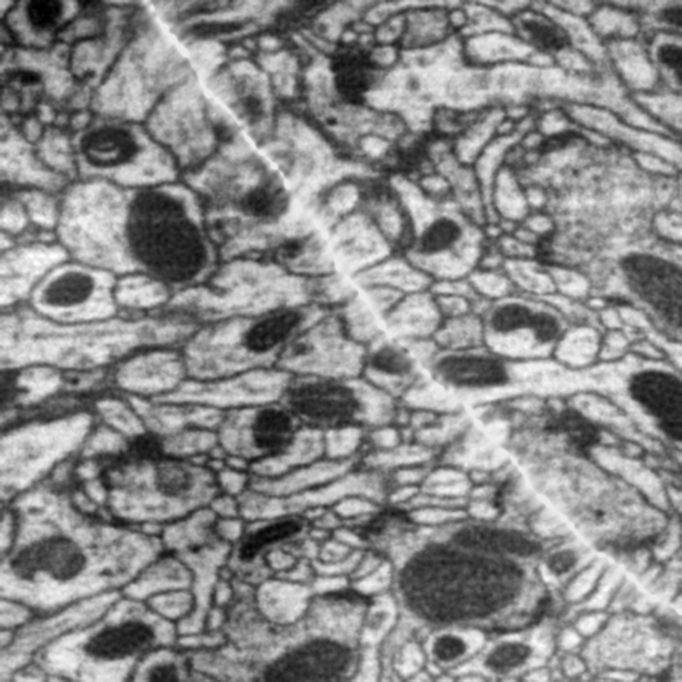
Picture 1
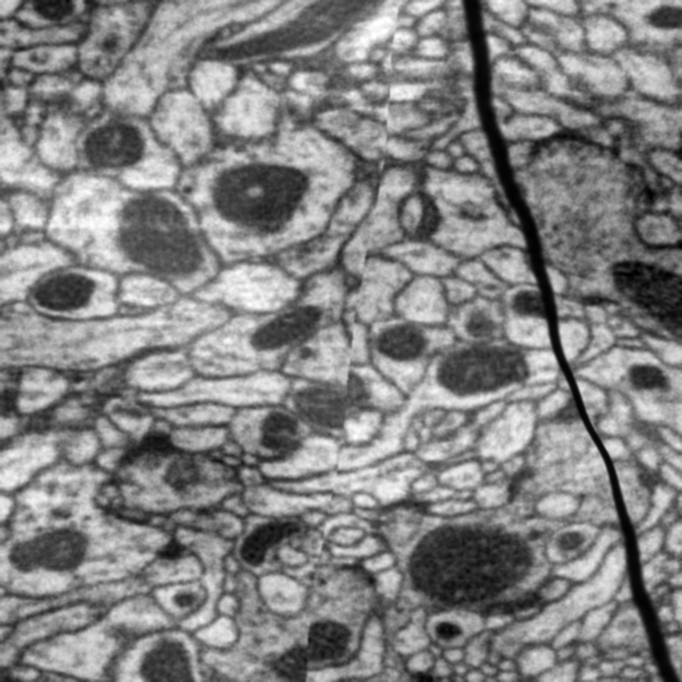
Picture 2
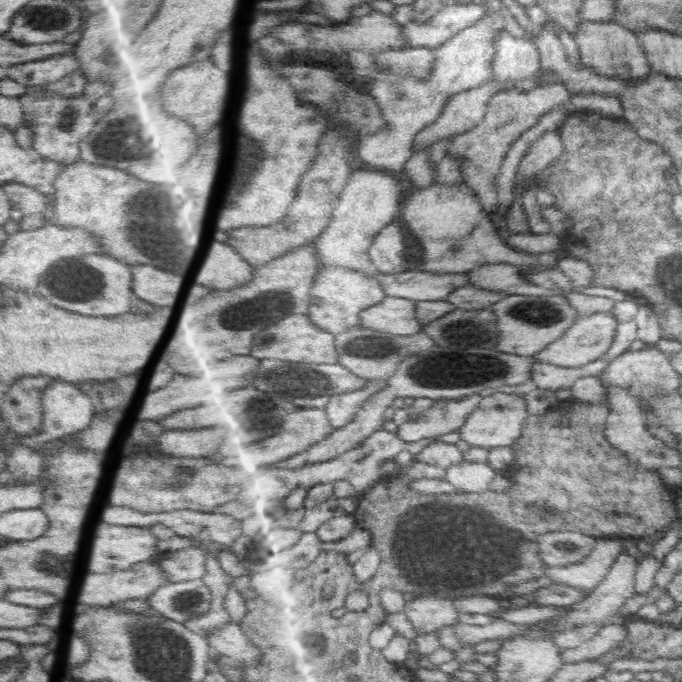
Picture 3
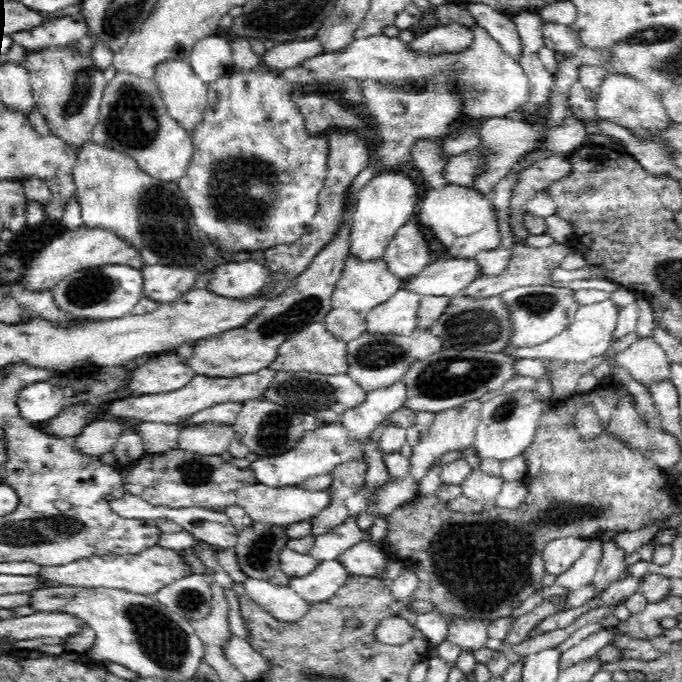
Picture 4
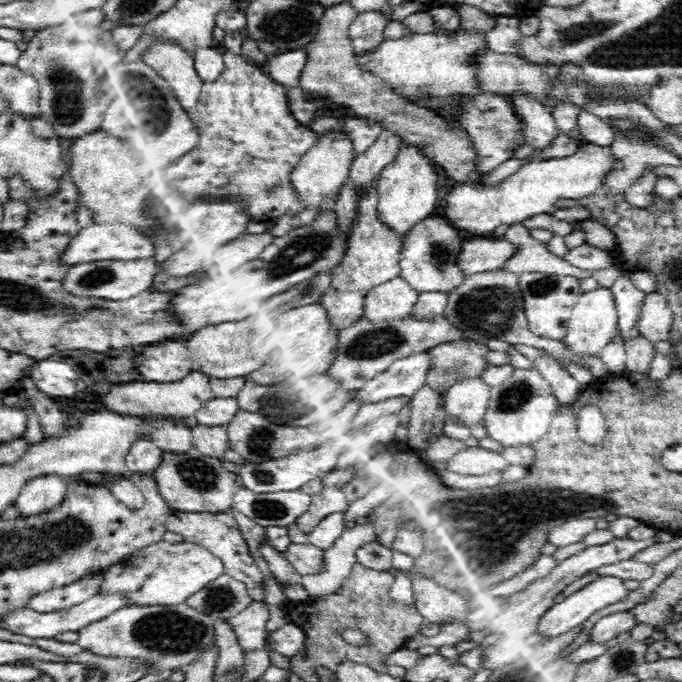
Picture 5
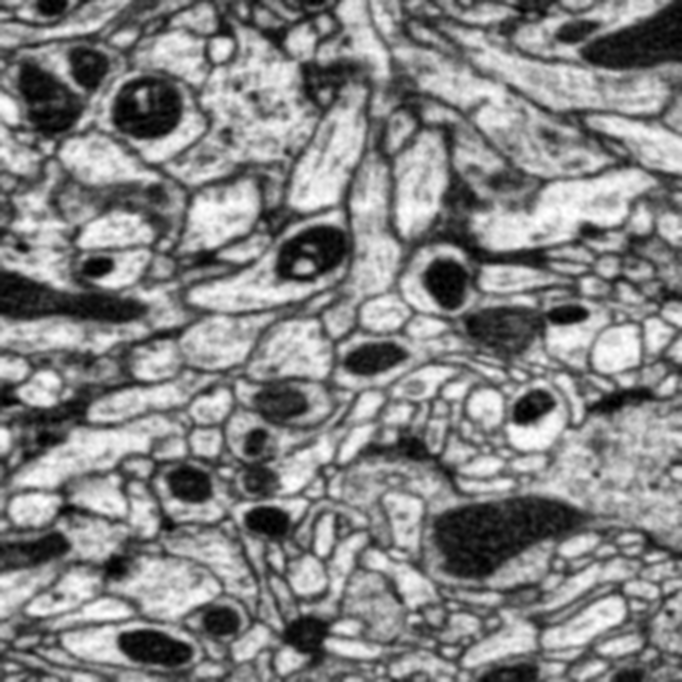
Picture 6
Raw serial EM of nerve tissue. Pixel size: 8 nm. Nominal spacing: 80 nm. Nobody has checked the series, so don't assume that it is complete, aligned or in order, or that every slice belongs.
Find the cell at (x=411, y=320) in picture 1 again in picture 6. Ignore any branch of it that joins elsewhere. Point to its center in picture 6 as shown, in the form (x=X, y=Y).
(x=385, y=314)

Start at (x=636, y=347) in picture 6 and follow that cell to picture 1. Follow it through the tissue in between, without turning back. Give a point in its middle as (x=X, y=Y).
(x=580, y=346)

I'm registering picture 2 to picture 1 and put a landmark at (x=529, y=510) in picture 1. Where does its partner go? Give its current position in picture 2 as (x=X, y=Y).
(x=533, y=497)

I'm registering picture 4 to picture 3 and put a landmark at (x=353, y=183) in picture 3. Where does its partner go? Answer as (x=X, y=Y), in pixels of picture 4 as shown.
(x=364, y=190)

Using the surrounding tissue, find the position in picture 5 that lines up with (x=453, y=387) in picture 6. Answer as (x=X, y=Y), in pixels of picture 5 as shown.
(x=443, y=376)

